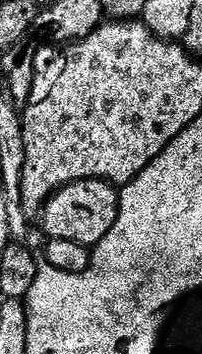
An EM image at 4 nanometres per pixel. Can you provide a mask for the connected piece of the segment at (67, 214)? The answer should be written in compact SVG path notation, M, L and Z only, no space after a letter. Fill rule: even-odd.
M86 178L62 186L41 212L46 237L73 240L73 244L92 248L98 246L101 240L105 240L105 236L109 236L109 228L117 224L120 195L120 191L112 183L105 182L101 178Z

